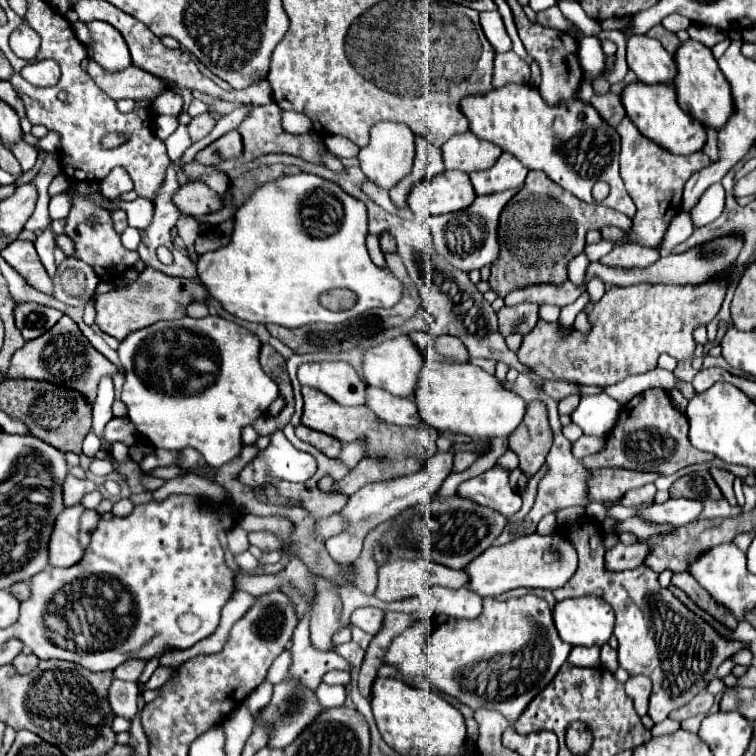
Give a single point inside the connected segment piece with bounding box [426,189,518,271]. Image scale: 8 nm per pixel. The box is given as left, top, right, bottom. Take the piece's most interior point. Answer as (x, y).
(467, 239)

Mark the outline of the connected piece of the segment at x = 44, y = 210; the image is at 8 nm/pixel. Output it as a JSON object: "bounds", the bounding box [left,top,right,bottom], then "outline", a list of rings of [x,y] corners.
{"bounds":[24,199,52,231],"outline":[[[38,199],[38,205],[36,205],[36,211],[34,215],[28,219],[28,223],[25,224],[24,228],[29,231],[38,231],[38,229],[46,229],[50,227],[52,219],[48,215],[48,207],[46,207],[48,199]]]}

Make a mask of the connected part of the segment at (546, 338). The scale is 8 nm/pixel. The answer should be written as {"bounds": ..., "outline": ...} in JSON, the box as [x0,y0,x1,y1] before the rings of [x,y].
{"bounds":[518,267,736,387],"outline":[[[736,267],[732,275],[728,275],[728,283],[716,283],[716,279],[712,279],[712,283],[702,283],[698,287],[650,283],[632,285],[632,287],[612,287],[610,291],[604,293],[604,299],[600,299],[600,303],[596,303],[596,307],[588,311],[588,321],[590,321],[588,333],[580,333],[574,327],[568,333],[564,333],[560,323],[540,321],[524,337],[522,347],[518,349],[518,359],[544,379],[562,379],[568,383],[584,383],[598,387],[614,385],[630,375],[638,375],[654,369],[660,353],[668,353],[678,361],[692,359],[696,349],[694,329],[698,329],[700,325],[708,325],[716,317],[734,277],[736,277]]]}

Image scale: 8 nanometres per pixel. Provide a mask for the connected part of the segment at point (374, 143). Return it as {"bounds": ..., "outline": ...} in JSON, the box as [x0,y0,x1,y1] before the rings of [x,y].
{"bounds":[358,121,416,189],"outline":[[[380,121],[370,131],[370,143],[368,143],[368,147],[360,149],[360,153],[358,153],[360,169],[378,187],[392,189],[398,181],[402,181],[412,171],[414,151],[416,151],[414,145],[416,145],[414,143],[414,135],[412,135],[412,131],[406,125],[392,123],[392,121]]]}

